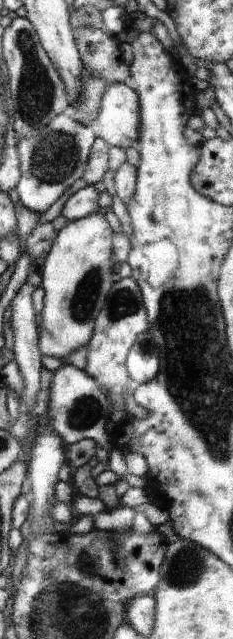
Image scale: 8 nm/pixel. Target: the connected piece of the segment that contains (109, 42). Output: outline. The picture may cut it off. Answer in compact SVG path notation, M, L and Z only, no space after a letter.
M82 26L75 29L75 39L78 40L82 63L86 65L89 75L101 77L109 84L131 85L130 64L119 58L122 50L116 37L98 28Z

